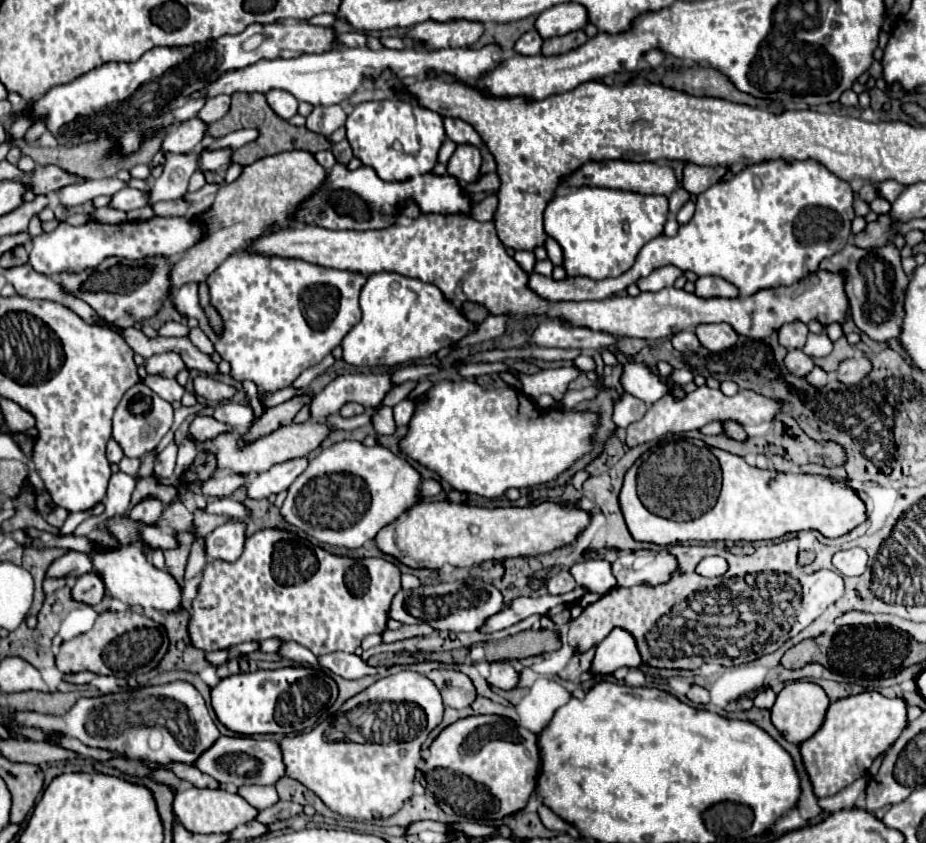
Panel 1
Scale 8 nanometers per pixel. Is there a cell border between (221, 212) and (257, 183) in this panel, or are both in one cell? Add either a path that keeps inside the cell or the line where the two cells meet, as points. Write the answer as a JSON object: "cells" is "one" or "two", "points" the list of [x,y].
{"cells":"one","points":[[240,199]]}

